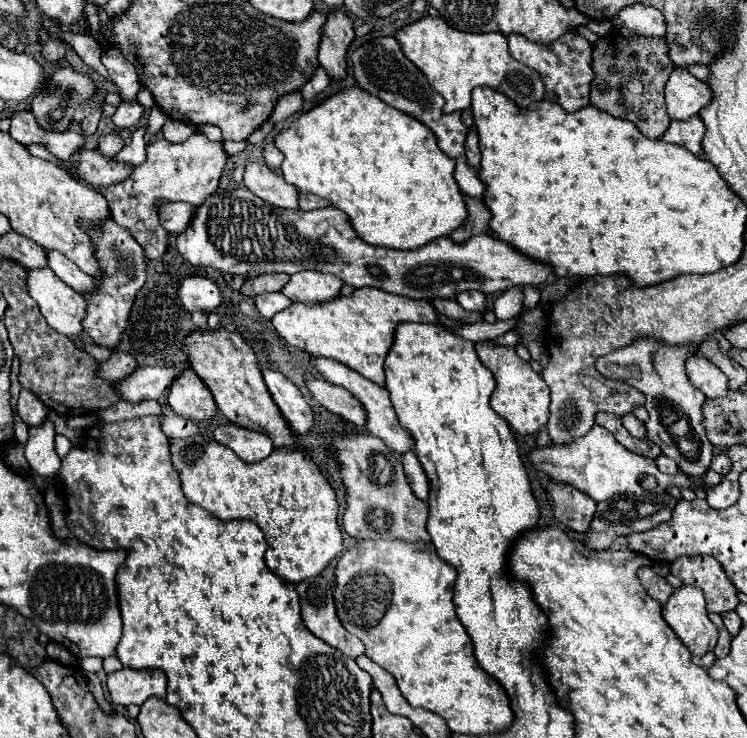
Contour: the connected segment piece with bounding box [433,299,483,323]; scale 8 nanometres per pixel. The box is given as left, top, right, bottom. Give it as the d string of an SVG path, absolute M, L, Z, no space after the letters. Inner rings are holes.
M433 299L433 305L435 309L453 319L453 321L461 321L461 323L477 323L477 321L483 321L483 313L471 313L471 311L463 311L461 305L455 301L455 299Z

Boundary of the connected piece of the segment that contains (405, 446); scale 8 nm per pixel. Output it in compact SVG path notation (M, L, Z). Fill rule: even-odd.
M317 357L317 359L315 359L315 367L317 367L317 371L321 373L321 377L323 377L325 381L329 381L329 383L333 383L333 385L345 387L347 391L351 391L351 393L363 403L363 407L365 407L365 411L367 411L367 429L369 429L373 435L377 435L379 439L383 439L383 443L385 443L391 451L397 451L397 453L403 455L403 453L407 453L407 451L413 449L413 445L415 445L415 443L413 443L413 437L409 435L407 429L403 429L403 427L399 425L399 419L397 419L395 409L393 409L389 391L387 391L385 387L381 387L381 385L373 383L373 381L367 381L367 379L361 377L357 371L347 369L345 365L341 365L341 363L337 363L337 361L331 361L331 359L325 359L325 357Z

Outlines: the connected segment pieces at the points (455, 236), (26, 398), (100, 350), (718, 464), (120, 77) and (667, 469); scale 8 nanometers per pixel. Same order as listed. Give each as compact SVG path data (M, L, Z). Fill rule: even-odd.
M463 195L463 199L465 199L469 215L463 221L463 225L449 235L457 243L467 241L469 237L475 237L481 233L489 233L489 217L491 215L489 215L489 209L483 205L483 201L477 197L469 197L469 195Z
M21 389L19 401L17 401L17 413L27 425L43 423L47 417L47 411L49 409L41 401L37 401L37 397L29 389Z
M74 341L74 344L80 348L85 350L87 353L89 353L95 360L97 360L98 362L103 362L106 361L110 354L111 351L108 348L96 345L96 344L84 344L82 342L76 342Z
M719 453L719 455L715 455L713 461L711 461L711 469L725 475L725 473L731 469L731 459L729 459L725 453Z
M109 49L101 57L103 65L107 67L113 83L117 85L123 99L135 99L137 91L141 89L139 77L135 73L135 67L121 55L119 49Z
M659 455L655 463L657 463L657 467L659 467L659 471L661 471L661 473L671 475L671 473L677 473L677 471L679 471L677 463L675 463L671 457L667 457L667 455Z

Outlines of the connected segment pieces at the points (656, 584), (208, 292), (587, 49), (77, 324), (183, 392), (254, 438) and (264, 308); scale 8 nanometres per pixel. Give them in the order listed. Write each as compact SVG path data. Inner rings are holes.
M645 565L645 567L639 569L639 581L641 581L641 585L645 587L645 591L647 591L653 599L657 599L661 605L665 605L665 601L667 601L669 595L673 593L673 587L671 587L663 577L659 577L649 565Z
M191 275L185 277L177 289L177 297L181 299L183 307L193 313L193 311L205 311L211 313L221 305L221 293L219 287L207 279L207 277L199 277L199 275Z
M569 31L549 45L539 45L521 35L509 35L507 39L509 39L511 57L515 57L517 61L525 63L527 67L535 69L541 75L541 81L547 91L545 97L549 101L561 105L569 113L579 111L589 105L589 89L591 89L591 81L593 81L593 69L591 69L593 47L589 45L589 41L583 35L579 35L577 31Z
M49 267L27 269L27 293L39 303L41 313L57 333L67 337L81 335L81 317L85 315L85 299L65 285Z
M183 369L181 375L177 375L173 385L169 387L167 401L177 415L191 421L207 421L217 413L211 391L189 369Z
M233 423L219 425L215 429L213 437L221 445L235 451L237 457L247 463L257 463L257 461L269 457L269 453L273 451L273 443L269 437L265 437L265 433L249 431L245 427L237 427Z
M261 293L261 295L257 295L257 299L255 299L257 311L259 311L263 317L267 317L267 319L271 319L275 313L283 311L283 309L289 307L289 305L291 305L291 301L289 301L289 297L285 297L283 293Z

